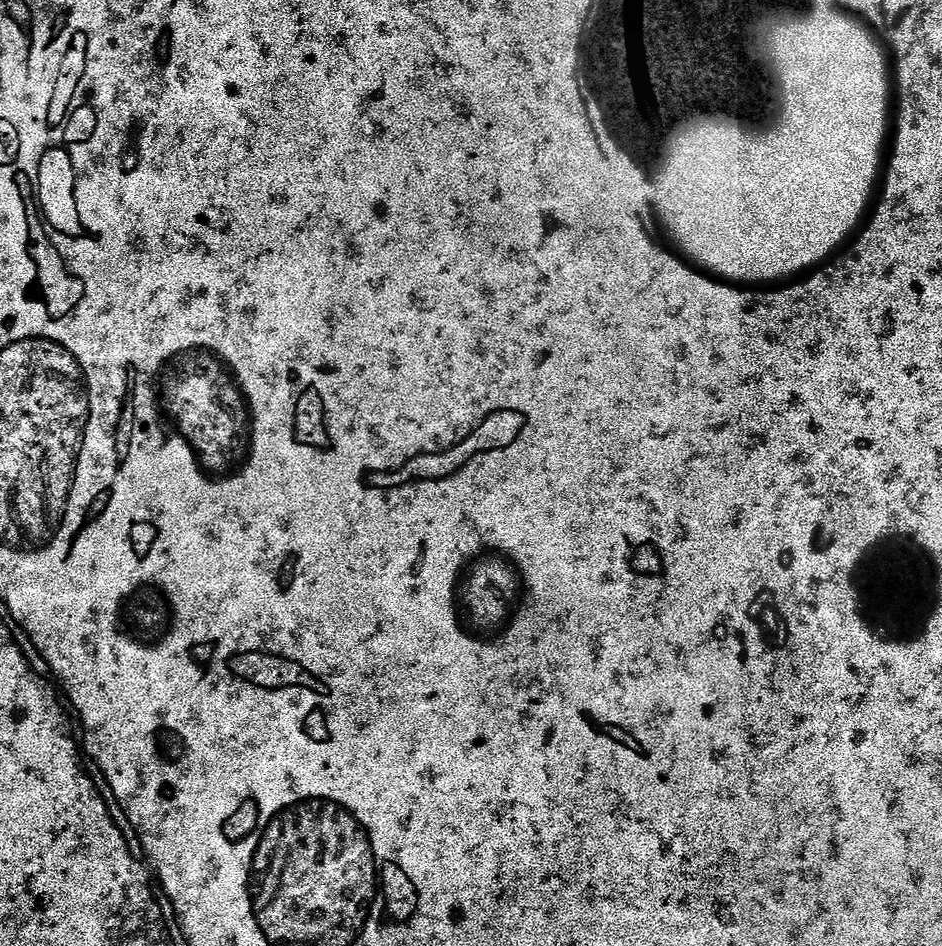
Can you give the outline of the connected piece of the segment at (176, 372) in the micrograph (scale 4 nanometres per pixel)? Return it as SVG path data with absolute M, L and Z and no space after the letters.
M184 348L184 352L172 352L172 356L156 368L156 376L152 376L156 420L160 420L164 436L184 440L184 448L188 448L192 460L196 460L196 472L200 472L208 484L228 484L228 480L244 476L248 464L252 464L252 456L256 456L256 408L252 408L252 396L246 393L248 388L244 388L240 372L236 372L236 368L228 364L228 356L220 356L216 348Z

